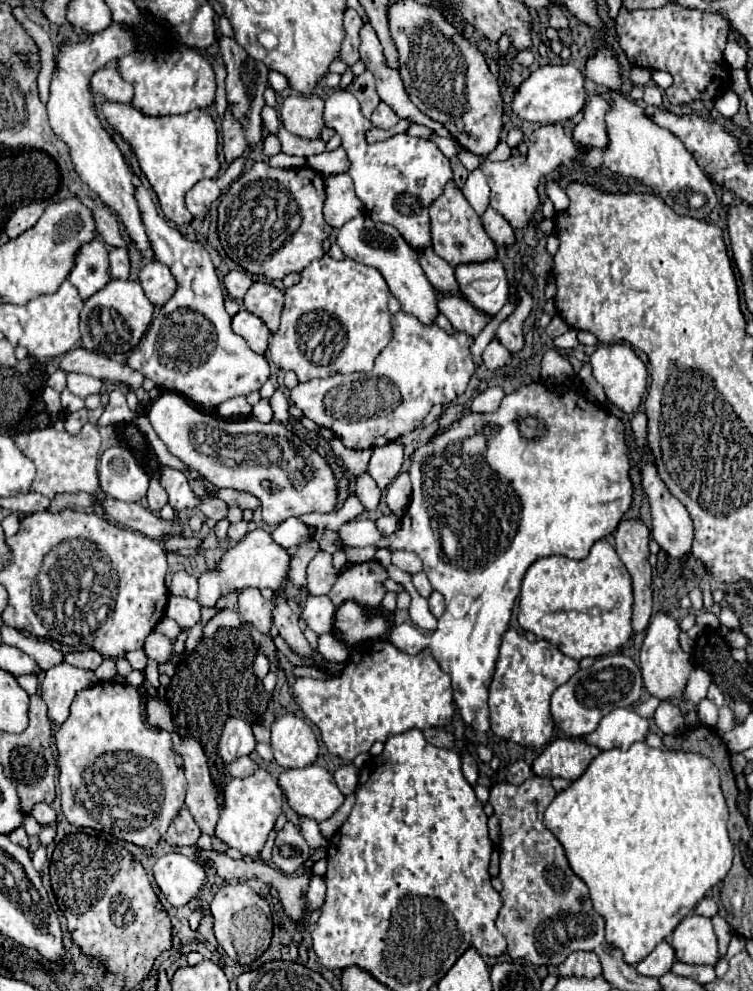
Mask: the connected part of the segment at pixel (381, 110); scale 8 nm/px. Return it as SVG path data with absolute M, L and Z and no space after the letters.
M381 102L381 104L375 108L375 112L371 114L371 122L373 122L375 128L389 130L389 128L393 128L393 126L399 122L399 118L397 118L397 114L395 114L385 102Z

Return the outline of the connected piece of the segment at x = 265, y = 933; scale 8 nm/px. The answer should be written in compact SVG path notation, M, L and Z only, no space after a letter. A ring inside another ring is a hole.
M229 882L225 884L211 902L211 912L215 918L215 938L221 944L221 948L227 952L227 956L243 966L249 966L255 958L259 958L269 942L271 942L271 910L269 904L247 884L243 882Z

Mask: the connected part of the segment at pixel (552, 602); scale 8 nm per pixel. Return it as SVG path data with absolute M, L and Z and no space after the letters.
M597 540L591 552L583 560L571 560L565 556L547 556L533 562L525 574L519 596L519 626L533 632L539 640L547 640L563 654L581 660L585 656L607 656L621 648L631 636L633 616L633 590L631 576L619 560L615 548L607 540Z

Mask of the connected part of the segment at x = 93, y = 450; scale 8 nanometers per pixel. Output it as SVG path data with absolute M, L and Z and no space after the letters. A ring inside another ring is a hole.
M85 424L77 436L69 436L67 432L57 432L55 428L33 430L27 434L19 434L15 438L17 446L35 462L37 476L33 480L33 490L53 498L57 492L95 492L101 494L99 478L97 478L97 454L101 448L101 436L95 424Z

